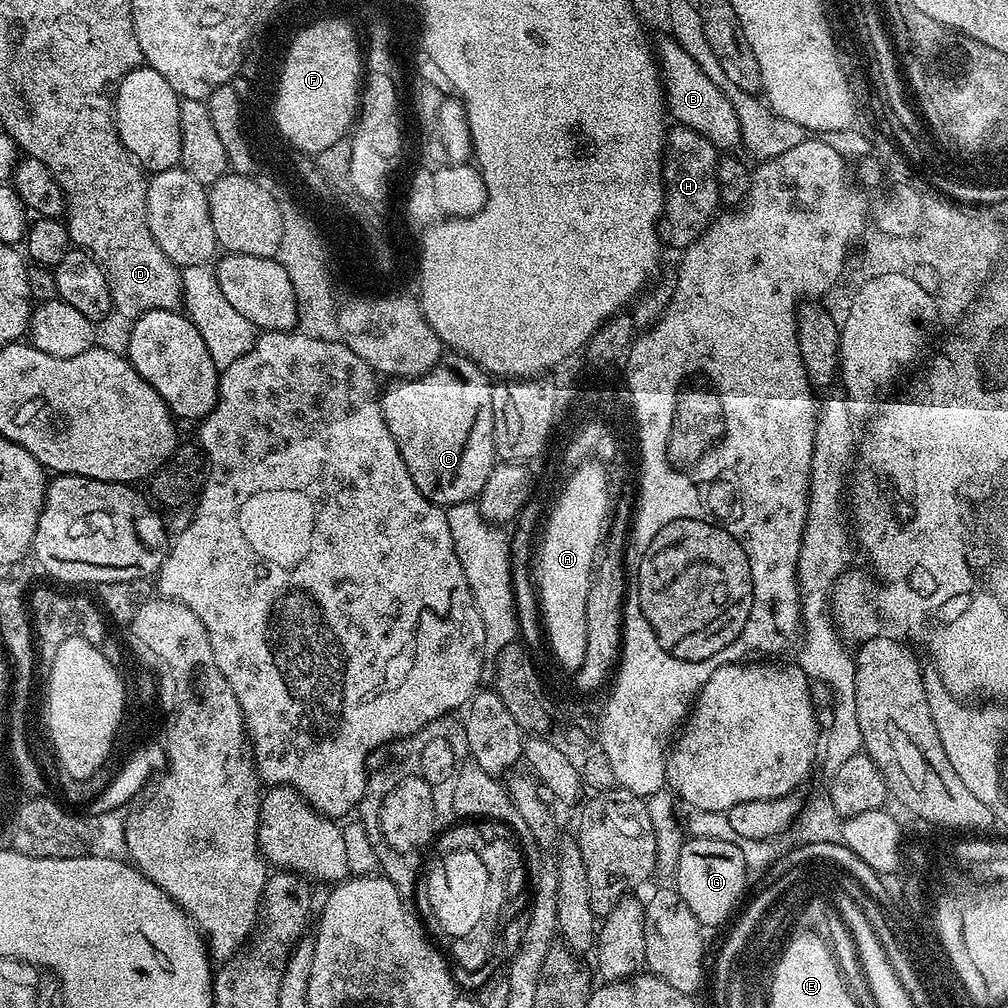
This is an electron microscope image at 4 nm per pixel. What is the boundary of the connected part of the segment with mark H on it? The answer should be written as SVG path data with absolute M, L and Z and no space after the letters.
M684 124L669 127L664 142L664 209L660 215L661 245L689 248L705 232L721 207L716 177L718 150L705 136Z

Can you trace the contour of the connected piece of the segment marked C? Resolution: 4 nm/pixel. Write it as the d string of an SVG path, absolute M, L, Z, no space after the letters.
M460 358L456 364L456 372L444 367L434 367L422 376L393 379L389 383L392 385L380 392L380 409L390 430L390 438L394 438L410 470L410 478L414 478L414 486L422 490L422 494L431 504L451 506L466 504L479 497L482 486L486 486L486 478L490 478L490 470L498 462L498 457L495 452L495 420L492 409L494 384L489 373L467 358Z

